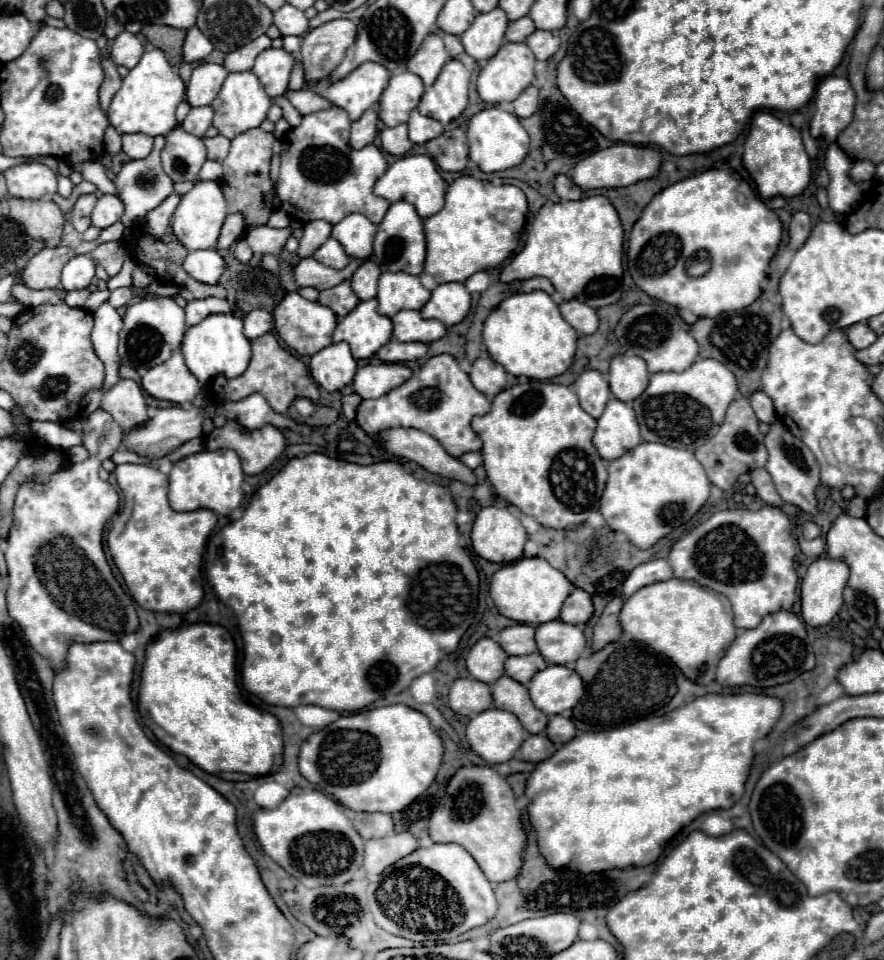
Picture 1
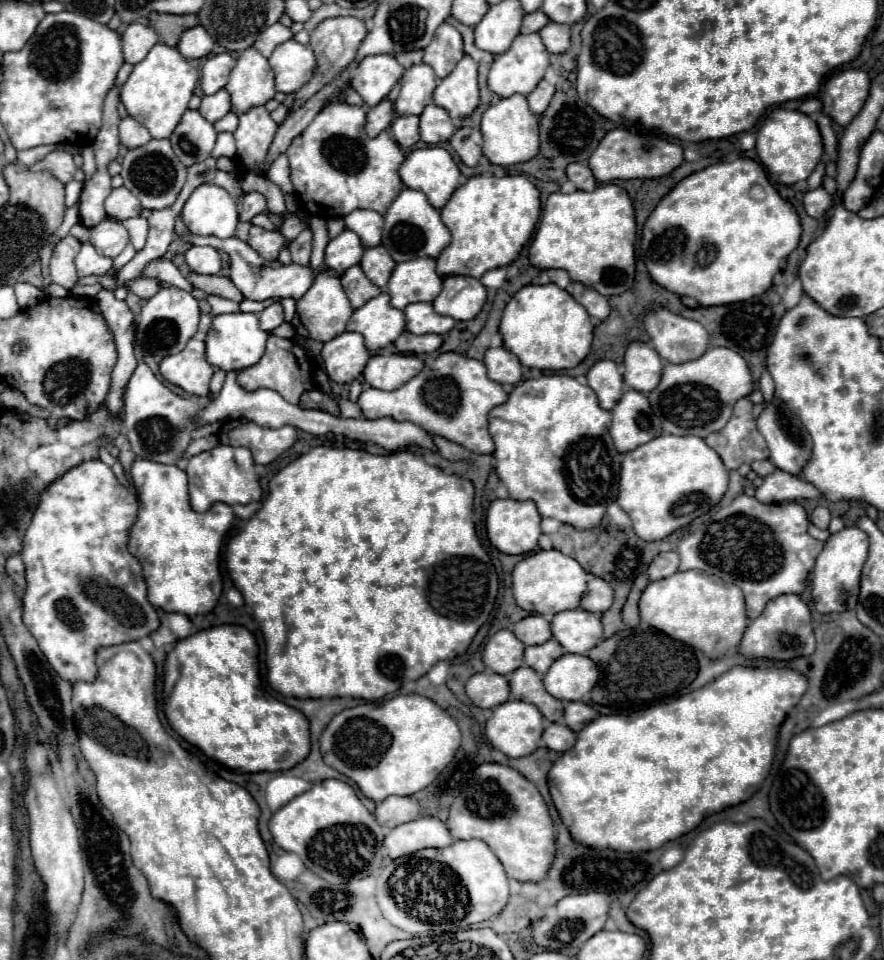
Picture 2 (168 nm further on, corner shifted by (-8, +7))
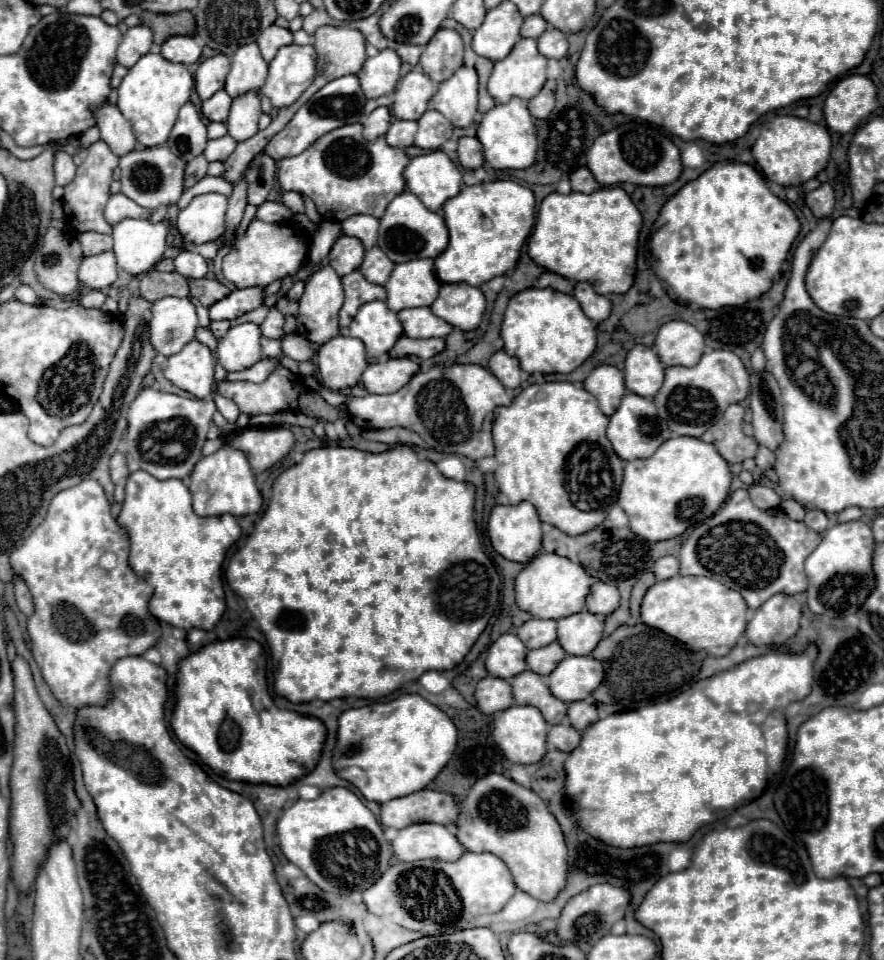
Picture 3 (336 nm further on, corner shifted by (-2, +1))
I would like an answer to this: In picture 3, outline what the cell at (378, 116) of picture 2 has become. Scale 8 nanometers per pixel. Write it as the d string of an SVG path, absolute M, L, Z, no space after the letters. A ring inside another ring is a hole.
M375 108L365 120L363 120L363 138L377 140L389 130L391 124L391 112L389 108Z

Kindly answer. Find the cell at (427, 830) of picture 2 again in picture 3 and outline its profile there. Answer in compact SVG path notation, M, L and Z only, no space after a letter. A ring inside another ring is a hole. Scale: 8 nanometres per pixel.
M413 824L399 830L397 838L391 842L397 860L413 862L421 858L457 860L465 848L459 844L453 832L441 824Z

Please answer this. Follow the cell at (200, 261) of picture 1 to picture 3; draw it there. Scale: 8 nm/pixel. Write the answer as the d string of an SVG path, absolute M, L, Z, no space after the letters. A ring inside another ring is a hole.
M181 250L181 254L175 258L175 270L185 278L205 278L209 272L209 262L197 252Z

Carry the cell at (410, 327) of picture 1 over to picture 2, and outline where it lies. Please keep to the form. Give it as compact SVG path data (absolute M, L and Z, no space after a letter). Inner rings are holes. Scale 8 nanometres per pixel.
M431 302L409 304L403 310L403 314L405 314L407 330L413 334L445 334L455 326L455 320L437 314Z

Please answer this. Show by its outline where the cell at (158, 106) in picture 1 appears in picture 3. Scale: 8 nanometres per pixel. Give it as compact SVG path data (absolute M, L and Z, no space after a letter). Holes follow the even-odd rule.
M149 52L133 68L129 68L127 76L117 88L119 92L117 108L131 122L139 144L149 148L161 146L169 138L179 108L189 102L191 88L193 88L193 76L183 64L169 62L159 52Z

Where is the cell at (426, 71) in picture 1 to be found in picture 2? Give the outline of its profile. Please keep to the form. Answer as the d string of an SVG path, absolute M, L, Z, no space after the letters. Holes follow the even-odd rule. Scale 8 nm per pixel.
M441 24L435 32L433 42L425 48L423 62L429 64L439 78L451 74L455 64L465 56L461 34L451 24Z

